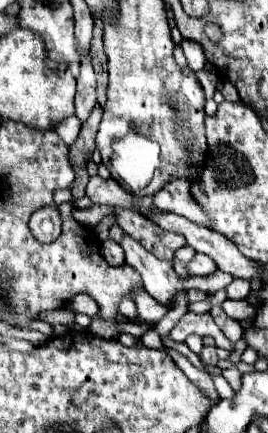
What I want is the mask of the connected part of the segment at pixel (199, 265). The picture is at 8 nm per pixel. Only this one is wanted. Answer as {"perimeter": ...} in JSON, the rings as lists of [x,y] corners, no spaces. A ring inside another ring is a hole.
{"perimeter":[[[196,254],[188,264],[188,270],[192,276],[208,276],[208,274],[214,274],[216,268],[218,264],[210,256],[204,256],[204,254]]]}

